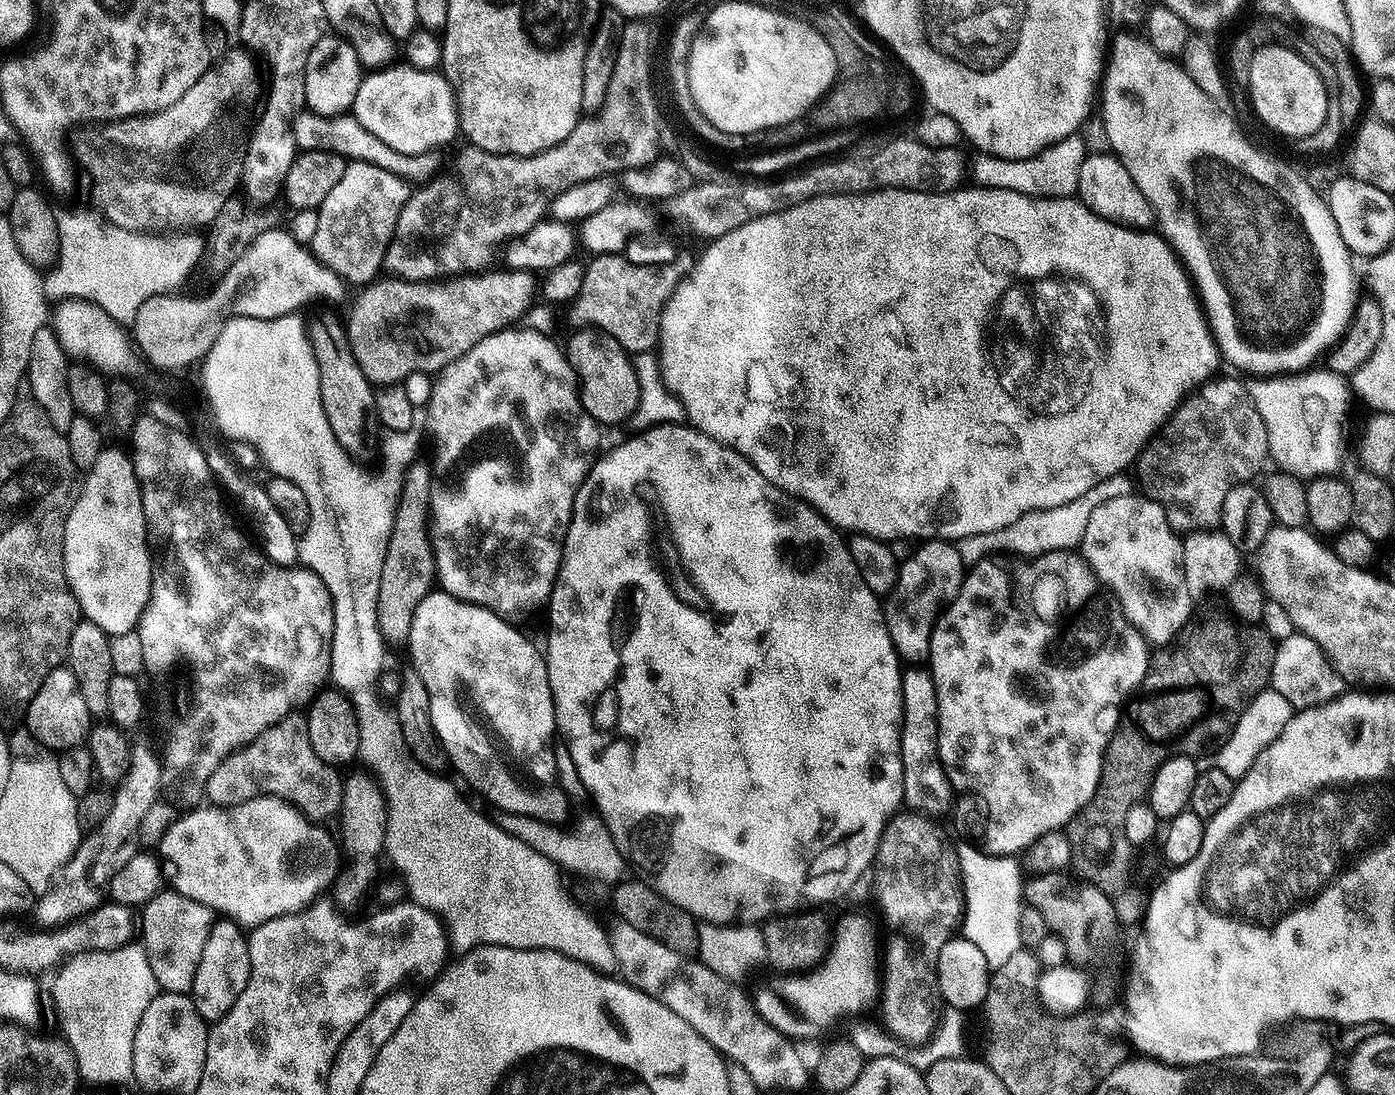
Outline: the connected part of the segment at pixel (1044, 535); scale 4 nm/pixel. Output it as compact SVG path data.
M1124 478L1104 480L1096 488L1091 488L1085 496L1066 506L1054 506L1050 510L1034 510L1002 530L990 530L986 534L967 536L955 541L955 546L965 565L968 566L977 564L979 560L991 557L993 554L1011 554L1016 558L1031 558L1045 556L1047 552L1076 550L1084 541L1086 526L1090 526L1090 518L1096 507L1105 500L1111 500L1113 496L1128 491L1128 484Z

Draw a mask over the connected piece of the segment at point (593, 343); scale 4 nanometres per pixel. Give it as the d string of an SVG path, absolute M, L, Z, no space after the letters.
M578 330L572 335L568 348L566 344L566 355L576 371L580 401L586 414L601 426L631 421L639 406L640 390L636 366L628 349L595 330Z

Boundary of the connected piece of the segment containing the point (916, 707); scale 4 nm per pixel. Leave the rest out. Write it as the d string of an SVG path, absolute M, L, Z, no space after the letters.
M908 666L900 673L902 682L902 718L900 719L900 753L904 804L913 812L940 818L954 804L952 784L940 761L938 750L938 698L932 673L924 666Z

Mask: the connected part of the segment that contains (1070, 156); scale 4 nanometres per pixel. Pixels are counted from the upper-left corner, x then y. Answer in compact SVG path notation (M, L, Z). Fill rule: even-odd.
M1083 135L1067 136L1057 144L1051 144L1038 155L1021 160L998 158L997 156L973 155L970 160L970 180L977 188L993 188L994 190L1012 190L1018 194L1059 200L1077 195L1078 170L1082 170L1082 162L1090 154L1090 148L1084 145Z

